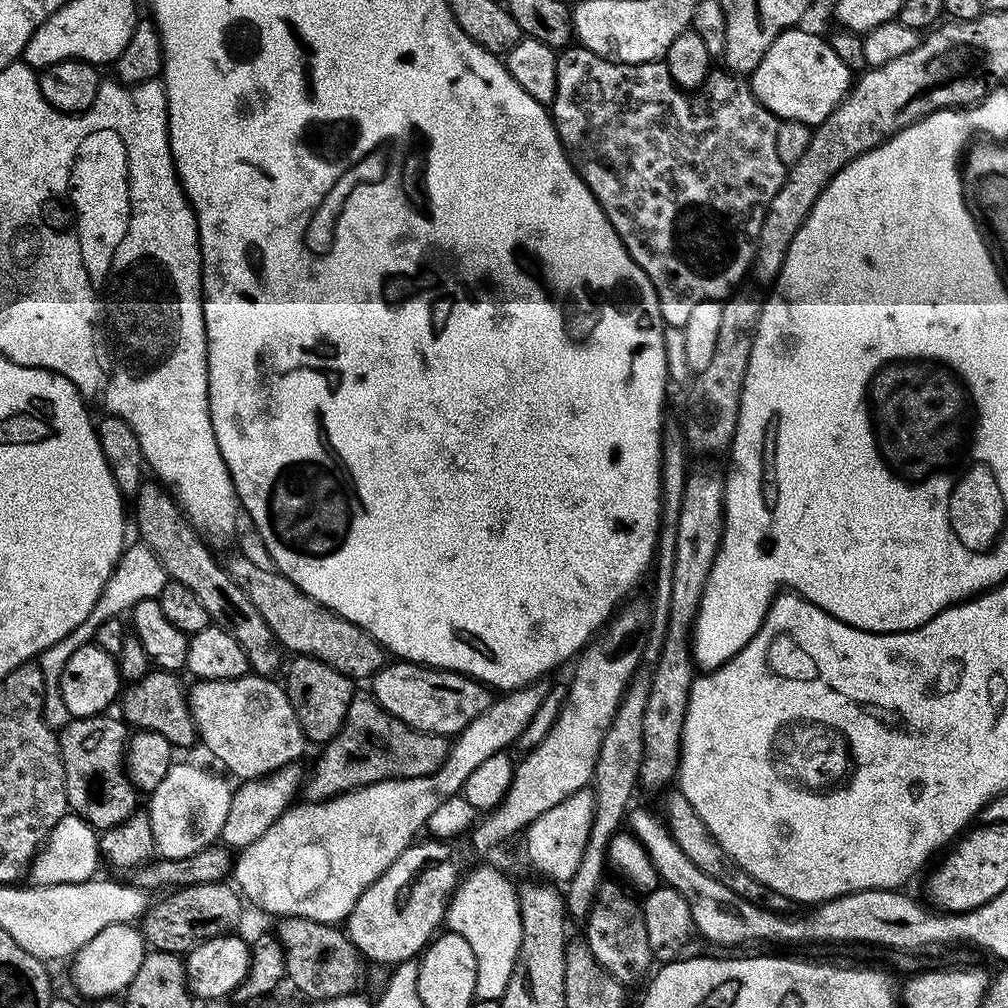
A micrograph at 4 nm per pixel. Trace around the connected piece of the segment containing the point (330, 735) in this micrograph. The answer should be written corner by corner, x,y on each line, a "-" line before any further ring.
296,656
293,664
288,668
288,677
282,680
282,687
288,693
290,706
294,706
294,714
304,731
305,741
312,740
317,746
323,746
333,740
346,718
346,710
350,710
350,702
354,695
354,682
346,674
334,670
334,666
328,666
313,656

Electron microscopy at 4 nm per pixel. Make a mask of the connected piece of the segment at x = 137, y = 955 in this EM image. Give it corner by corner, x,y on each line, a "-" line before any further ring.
116,923
104,928
73,957
72,978
77,990
94,1000
123,993
133,981
135,971
141,966
147,951
143,933
135,925

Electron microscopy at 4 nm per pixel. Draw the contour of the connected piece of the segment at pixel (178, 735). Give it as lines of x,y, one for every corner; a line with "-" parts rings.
154,668
148,672
146,678
129,685
122,694
122,704
124,700
123,719
141,731
162,734
176,750
188,748
192,743
195,745
198,740
196,723
188,705
186,684
183,684
179,680
180,678
173,672

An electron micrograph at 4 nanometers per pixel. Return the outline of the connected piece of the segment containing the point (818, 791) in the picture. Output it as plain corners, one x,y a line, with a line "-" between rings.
792,716
792,720
776,724
772,740
768,740
768,764
772,764
780,784
788,784
804,796
820,796
820,800
848,792
856,780
856,748
852,748
848,732
828,724
828,720
812,720
812,716

